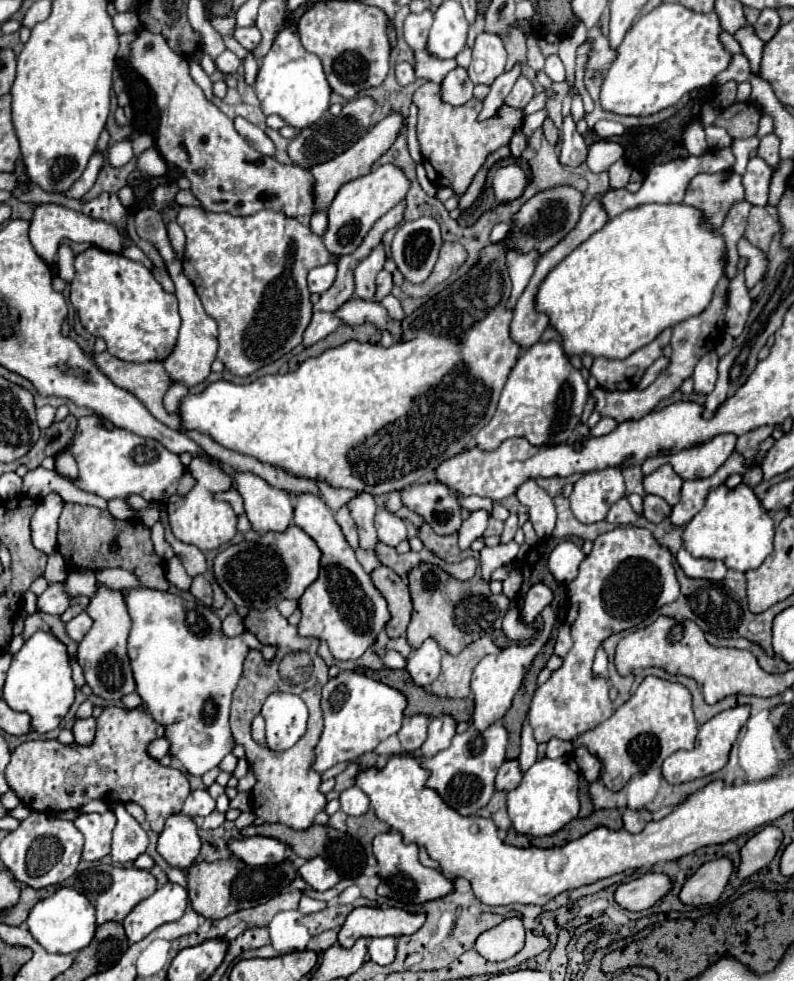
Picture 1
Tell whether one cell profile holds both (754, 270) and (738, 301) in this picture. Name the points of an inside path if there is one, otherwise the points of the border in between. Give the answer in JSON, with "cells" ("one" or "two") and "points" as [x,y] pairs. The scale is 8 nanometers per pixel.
{"cells":"two","points":[[740,258],[745,258],[746,261],[745,268],[743,269],[743,275],[745,278],[746,286],[750,290]]}

